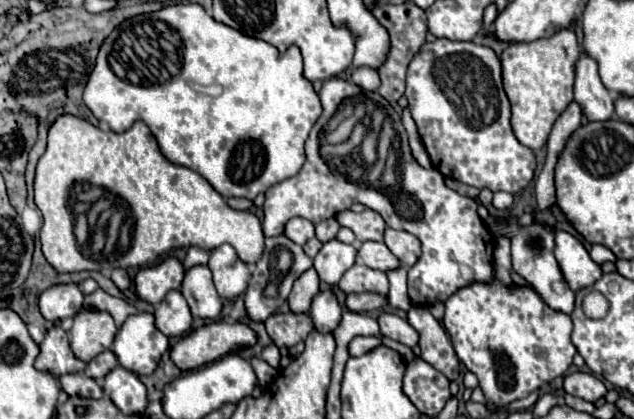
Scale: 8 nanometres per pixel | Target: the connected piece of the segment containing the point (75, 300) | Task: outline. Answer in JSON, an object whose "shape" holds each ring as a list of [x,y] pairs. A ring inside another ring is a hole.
{"shape":[[[75,283],[53,285],[39,295],[39,309],[47,321],[73,317],[83,305],[83,293]]]}

